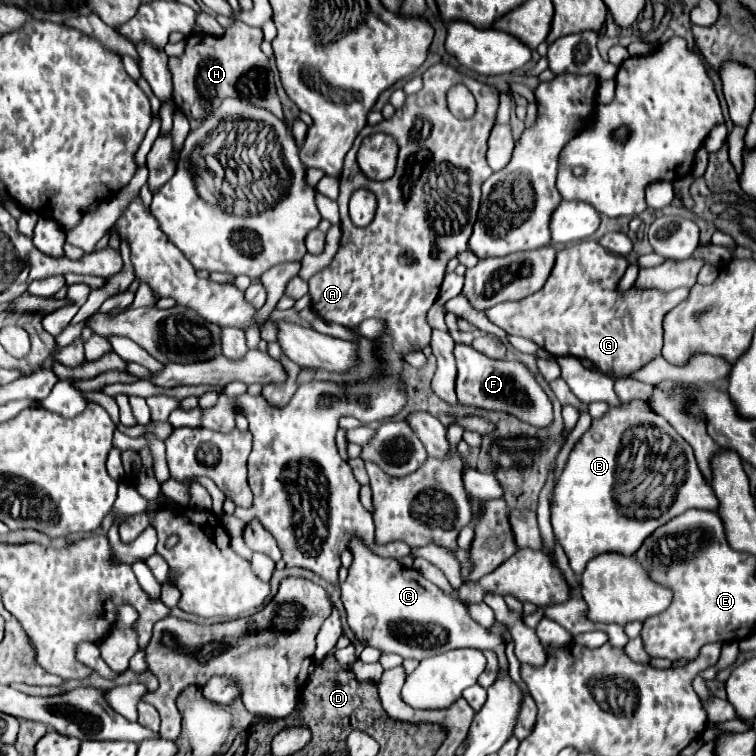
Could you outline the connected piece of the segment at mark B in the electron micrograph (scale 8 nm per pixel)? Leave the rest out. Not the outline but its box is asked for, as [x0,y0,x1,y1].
[550,400,718,576]

